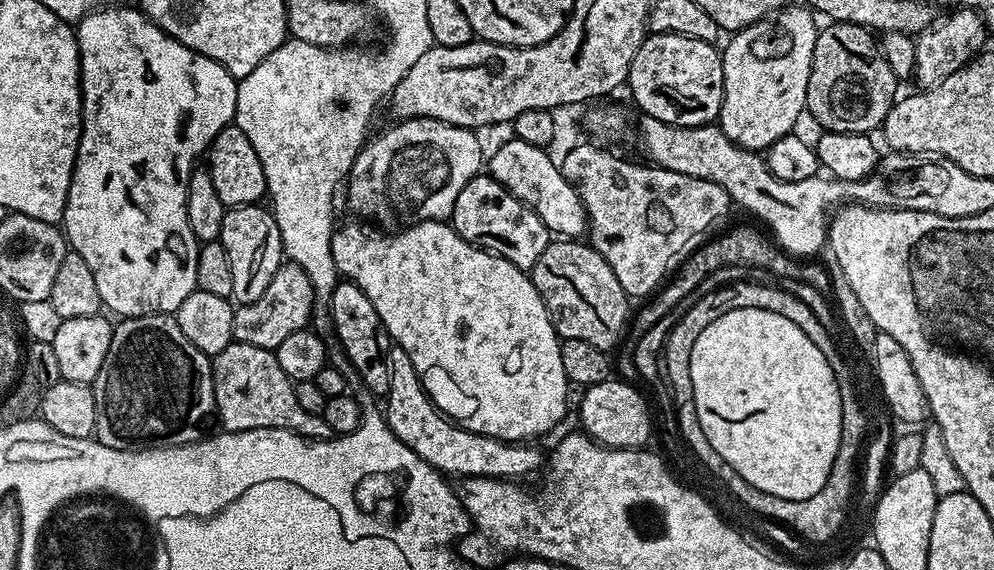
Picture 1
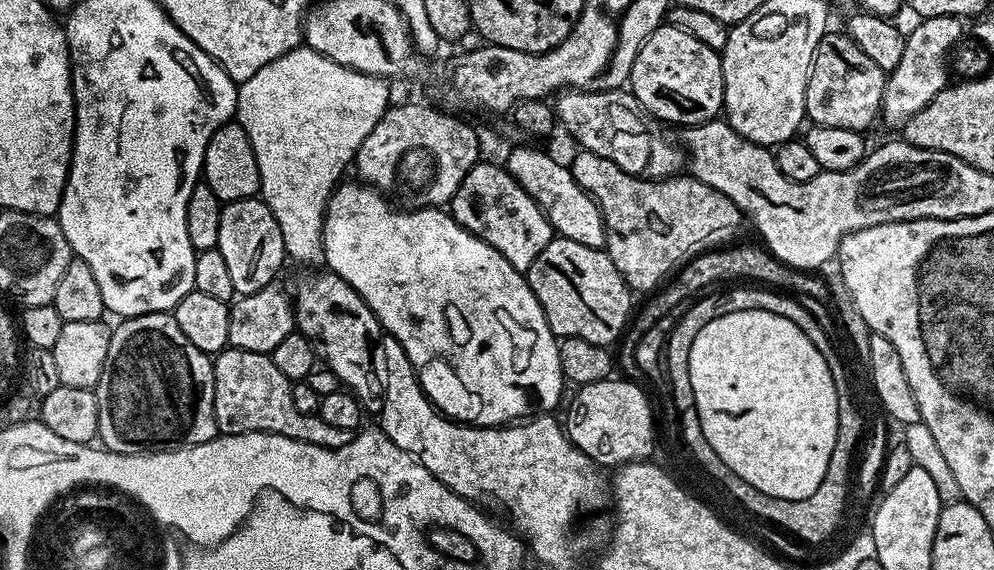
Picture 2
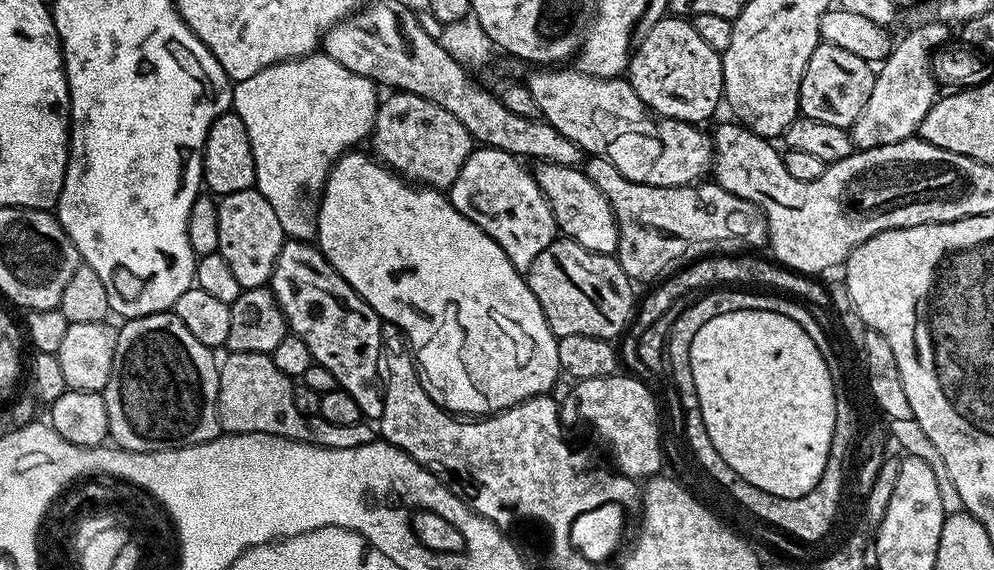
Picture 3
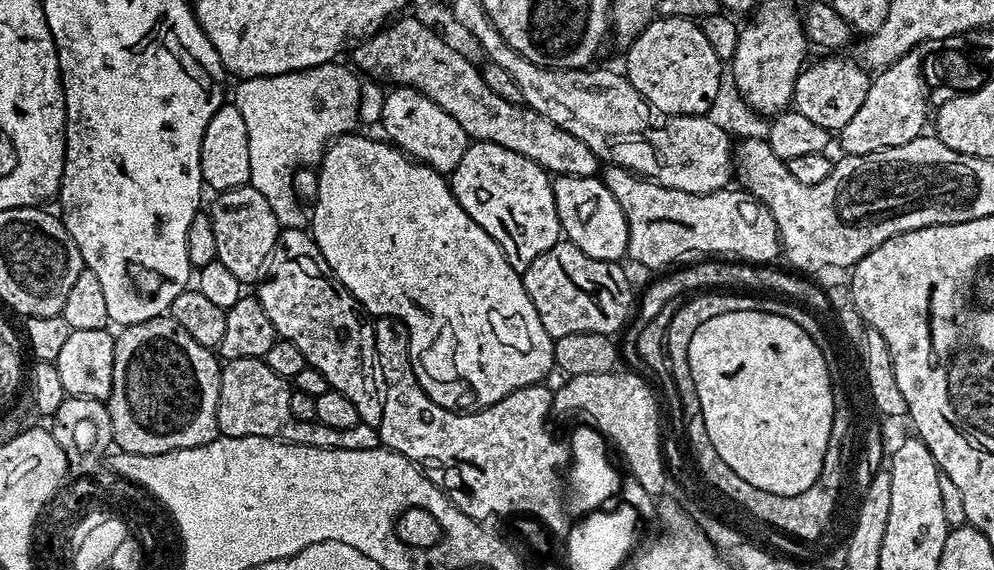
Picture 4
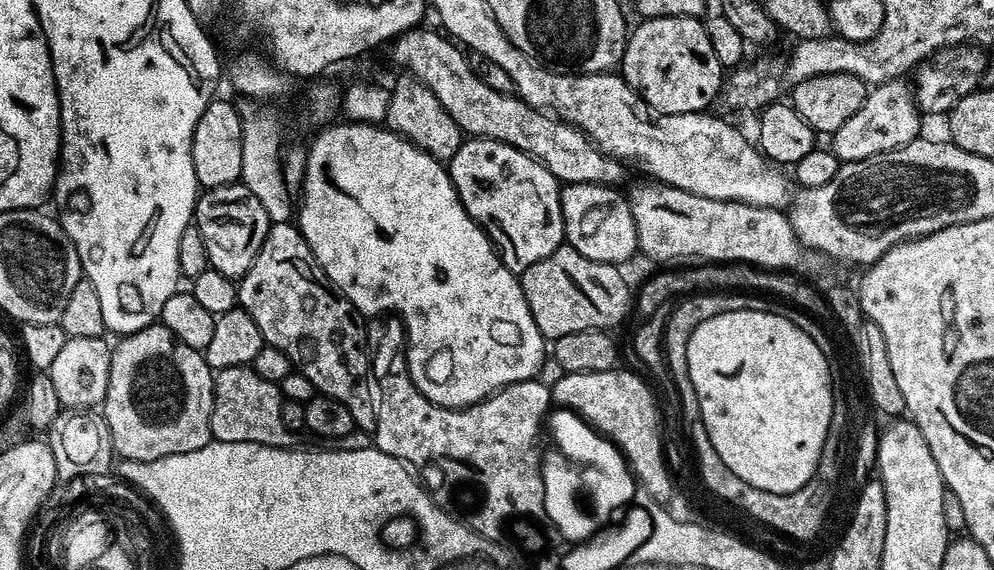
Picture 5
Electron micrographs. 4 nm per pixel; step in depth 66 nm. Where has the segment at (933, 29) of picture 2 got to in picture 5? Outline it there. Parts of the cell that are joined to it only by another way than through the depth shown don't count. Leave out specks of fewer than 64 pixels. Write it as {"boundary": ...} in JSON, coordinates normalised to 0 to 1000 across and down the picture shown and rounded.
{"boundary":[[[907,137],[892,140],[891,146],[880,149],[862,200],[836,233],[835,263],[848,286],[879,275],[925,244],[926,211],[928,204],[922,188],[916,149]]]}

